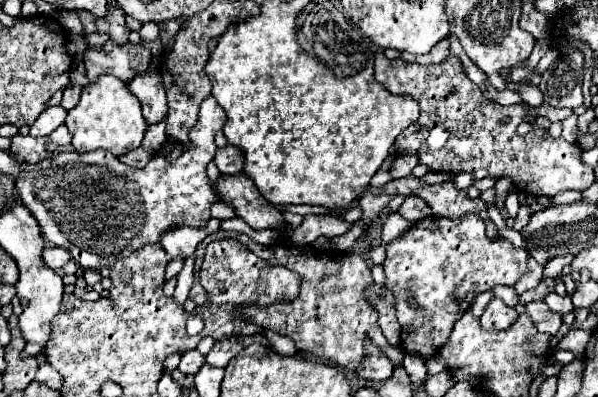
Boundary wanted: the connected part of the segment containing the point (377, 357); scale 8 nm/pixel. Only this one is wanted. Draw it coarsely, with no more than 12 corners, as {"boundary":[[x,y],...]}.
{"boundary":[[373,343],[355,373],[363,379],[387,381],[393,365]]}

